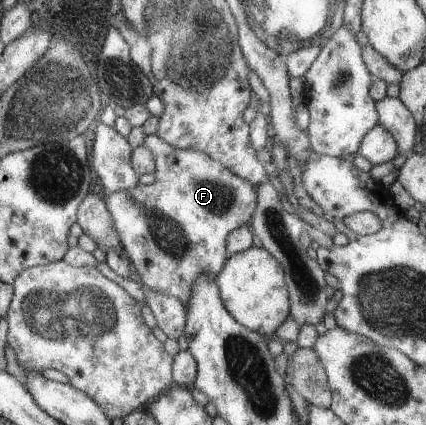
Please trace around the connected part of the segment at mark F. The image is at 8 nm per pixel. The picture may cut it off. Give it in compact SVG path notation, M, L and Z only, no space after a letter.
M157 134L146 135L144 139L144 145L148 147L155 156L156 170L153 174L153 182L151 184L137 184L135 187L126 190L117 190L115 192L108 193L104 202L108 207L109 213L111 213L116 232L119 234L122 246L124 247L124 253L126 257L134 264L138 275L141 277L145 286L161 291L165 295L175 296L183 302L186 309L188 299L190 298L191 284L194 284L195 280L198 280L199 276L209 276L210 278L217 277L218 273L223 269L226 262L226 239L229 233L239 226L250 225L250 219L257 207L257 189L256 185L253 185L250 181L247 181L239 176L236 176L231 170L228 170L222 163L214 160L211 156L205 152L200 152L195 149L179 149L171 144L168 144L165 140L162 140Z

